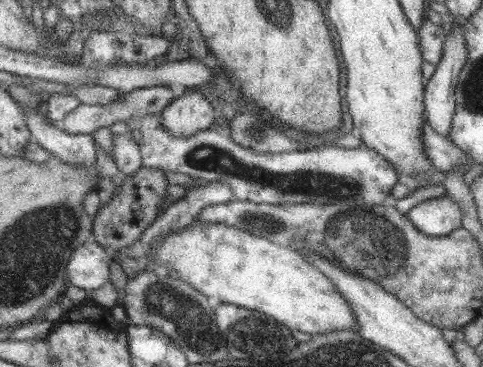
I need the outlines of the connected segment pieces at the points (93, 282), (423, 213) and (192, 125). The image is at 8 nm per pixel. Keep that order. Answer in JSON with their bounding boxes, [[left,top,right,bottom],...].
[[65,241,114,292],[407,196,461,236],[159,88,214,137]]

